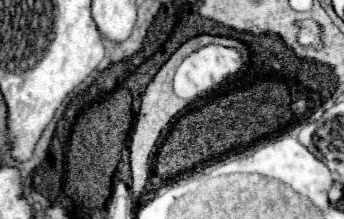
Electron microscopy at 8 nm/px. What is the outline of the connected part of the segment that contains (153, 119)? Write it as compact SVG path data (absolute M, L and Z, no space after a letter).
M199 34L199 36L193 36L189 38L185 44L181 44L175 54L159 68L159 72L155 74L155 78L147 84L147 90L143 94L143 100L141 100L141 110L139 110L139 116L137 116L137 122L135 122L135 128L131 132L131 144L129 144L129 150L131 150L131 174L133 174L133 184L131 184L131 192L133 194L141 194L141 190L145 188L147 180L149 180L149 172L151 172L151 166L149 166L149 158L153 156L156 149L157 141L160 137L161 130L169 124L169 120L179 114L185 106L187 106L187 100L181 100L179 96L175 96L173 92L173 74L175 74L175 68L181 64L181 60L193 52L195 48L199 46L205 46L205 44L221 44L221 46L233 46L237 48L241 54L249 54L249 46L241 40L235 40L235 38L227 38L227 36L209 36L209 34Z

